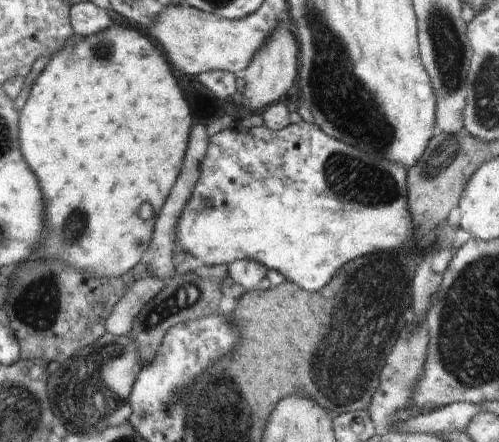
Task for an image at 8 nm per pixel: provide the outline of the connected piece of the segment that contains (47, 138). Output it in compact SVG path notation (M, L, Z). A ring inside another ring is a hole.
M112 24L108 29L94 33L90 37L80 37L75 34L70 37L66 41L66 45L50 58L48 66L38 75L32 85L28 101L19 113L18 149L22 151L30 169L36 173L42 193L46 197L46 205L44 205L46 241L42 241L40 249L34 249L36 255L30 261L46 261L46 263L60 261L60 263L66 263L66 265L72 265L76 269L91 273L94 277L114 278L126 274L137 264L140 264L143 253L150 248L153 228L162 210L162 205L168 199L168 195L181 173L191 131L190 127L192 127L190 109L188 109L188 103L182 95L182 89L180 89L176 77L170 71L169 63L162 53L152 45L152 41L140 34L138 29L125 24ZM142 203L150 203L154 207L154 215L146 221L142 217L138 217L138 207Z

